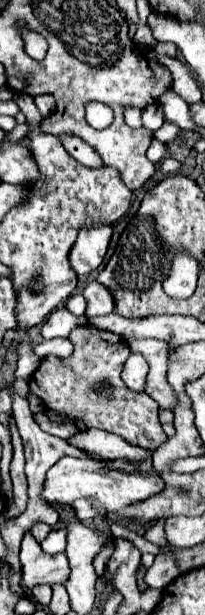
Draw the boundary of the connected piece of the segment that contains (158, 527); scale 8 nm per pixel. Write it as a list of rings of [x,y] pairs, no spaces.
[[[163,520],[155,522],[155,524],[147,530],[145,538],[147,538],[149,542],[153,542],[153,544],[167,544],[167,542],[165,542],[165,534],[163,534]]]

